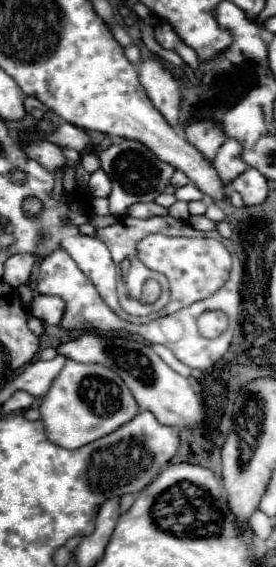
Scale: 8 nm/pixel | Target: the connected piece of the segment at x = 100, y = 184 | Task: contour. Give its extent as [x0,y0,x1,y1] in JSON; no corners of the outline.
[88,170,112,198]

